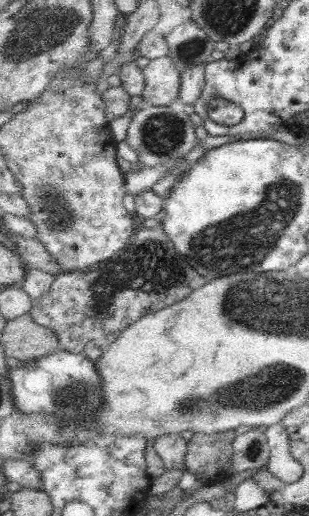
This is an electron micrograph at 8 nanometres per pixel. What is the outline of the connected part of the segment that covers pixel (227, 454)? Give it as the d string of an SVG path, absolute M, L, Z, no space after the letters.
M235 430L218 434L195 432L189 439L184 469L196 477L198 484L224 483L232 477Z

